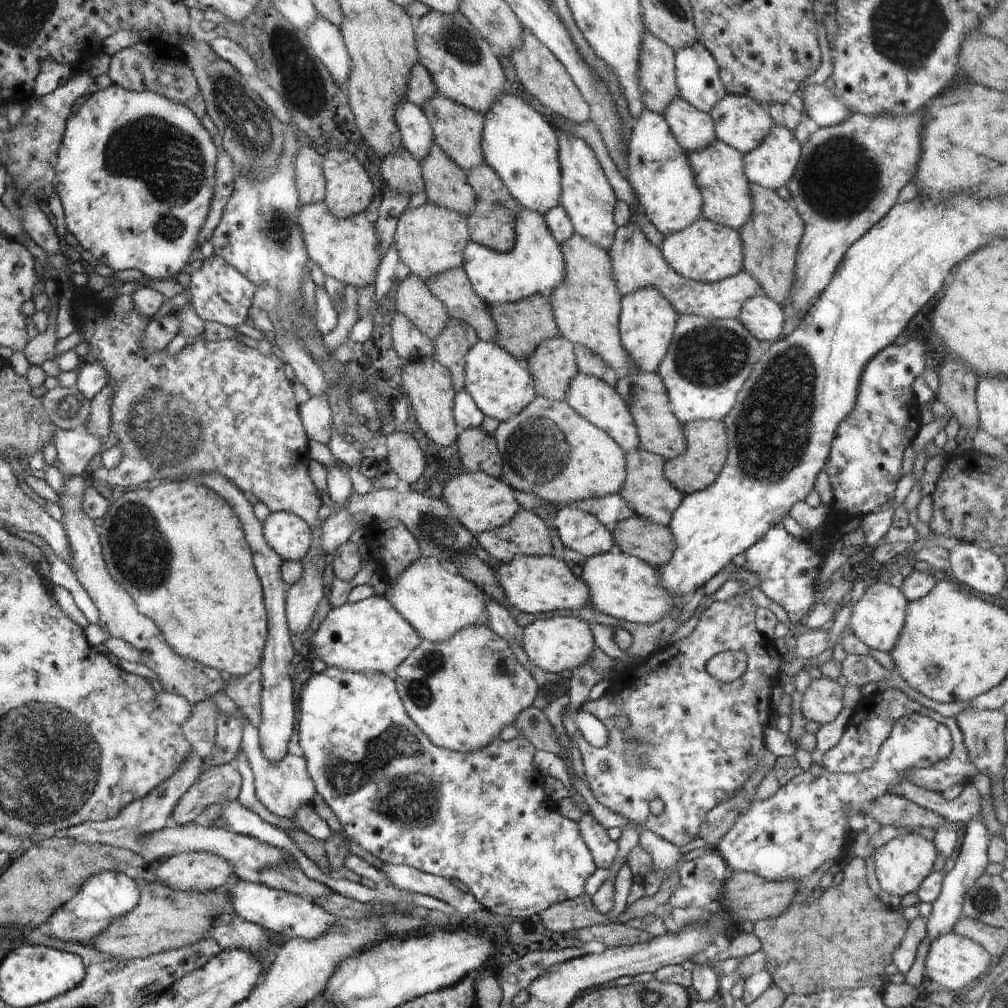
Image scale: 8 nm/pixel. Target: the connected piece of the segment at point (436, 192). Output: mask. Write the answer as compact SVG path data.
M432 142L428 156L421 163L429 204L470 217L477 206L477 195L468 183L467 174Z

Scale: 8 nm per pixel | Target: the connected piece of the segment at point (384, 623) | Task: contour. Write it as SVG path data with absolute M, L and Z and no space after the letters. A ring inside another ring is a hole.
M373 595L361 602L345 603L340 608L331 608L307 646L327 667L337 667L354 673L371 671L393 675L394 670L420 642L416 630L390 605L386 596Z

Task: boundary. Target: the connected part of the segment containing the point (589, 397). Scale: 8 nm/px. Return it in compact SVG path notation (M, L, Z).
M580 373L572 380L565 402L587 422L606 432L624 454L639 449L639 439L635 421L628 411L627 404L620 394L605 384L602 380L591 375Z

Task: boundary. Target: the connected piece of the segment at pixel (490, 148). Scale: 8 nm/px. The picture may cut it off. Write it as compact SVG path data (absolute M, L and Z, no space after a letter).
M505 91L504 96L492 106L490 112L486 112L486 122L482 130L482 152L484 162L490 166L506 186L510 195L524 209L531 212L546 214L549 209L559 204L561 194L561 167L558 162L558 139L556 131L549 121L532 108L528 102L514 96L511 91Z

